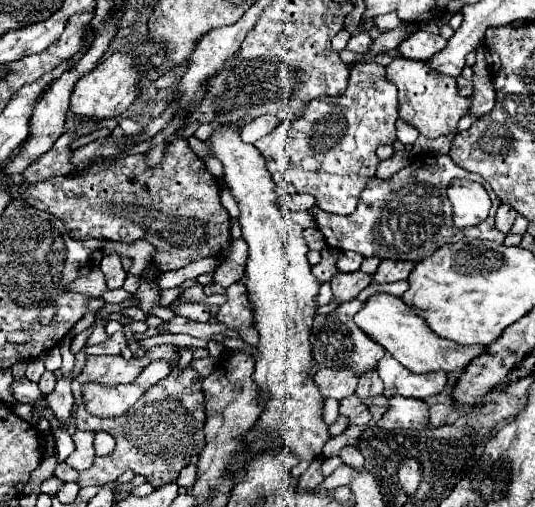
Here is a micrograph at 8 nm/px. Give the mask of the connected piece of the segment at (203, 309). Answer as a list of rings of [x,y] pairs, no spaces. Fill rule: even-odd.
[[[183,303],[183,305],[177,305],[177,307],[171,307],[177,315],[183,315],[187,319],[193,319],[193,321],[207,321],[207,305],[201,305],[201,303]]]

